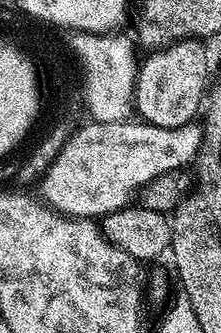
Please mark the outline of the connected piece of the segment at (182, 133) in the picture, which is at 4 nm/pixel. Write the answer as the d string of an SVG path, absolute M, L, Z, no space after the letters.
M86 121L71 134L50 167L41 175L41 202L60 215L71 219L101 220L108 213L121 211L139 194L146 184L169 171L181 171L191 162L196 148L202 141L204 127L201 122L186 123L183 127L161 127L141 121L111 121L96 123Z

